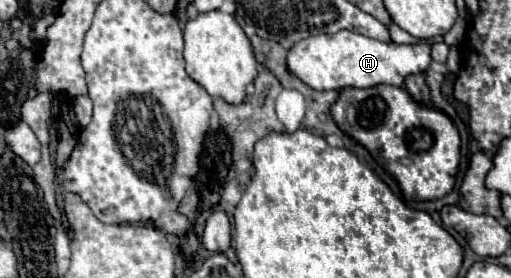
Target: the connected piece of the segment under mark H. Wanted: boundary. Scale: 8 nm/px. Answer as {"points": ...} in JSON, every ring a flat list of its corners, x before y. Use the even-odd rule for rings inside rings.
{"points":[[338,31,334,35,316,35,298,41,286,55,288,71,306,83,312,89,326,91,326,89,344,89,344,87,374,87,380,83,402,87,406,75,422,73,428,69,430,45,440,39,428,39,428,43,420,45,396,45,396,43,382,43,370,37,364,37,354,31]]}

